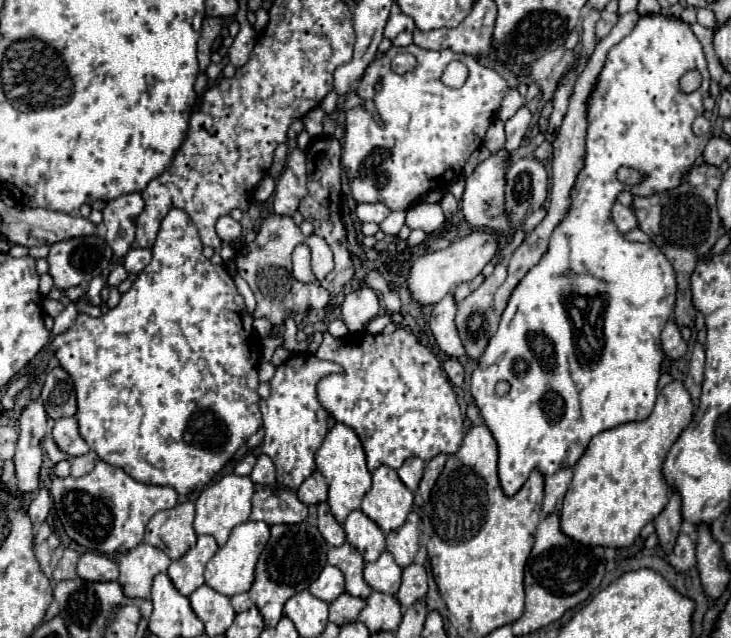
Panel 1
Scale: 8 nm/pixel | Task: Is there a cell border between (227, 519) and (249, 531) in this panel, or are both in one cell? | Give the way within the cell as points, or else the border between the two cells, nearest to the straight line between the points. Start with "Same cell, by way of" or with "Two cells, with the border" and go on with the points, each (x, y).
Two cells, with the border (220, 547), (225, 546), (235, 526), (243, 524), (243, 522), (248, 522), (250, 519)

